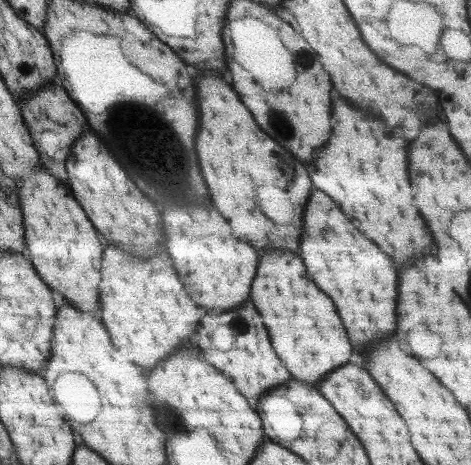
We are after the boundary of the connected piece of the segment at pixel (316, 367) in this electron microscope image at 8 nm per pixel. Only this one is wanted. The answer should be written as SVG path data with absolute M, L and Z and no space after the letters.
M275 247L261 251L249 300L263 317L271 347L291 378L317 388L330 371L351 363L351 345L335 307L309 279L298 253Z

